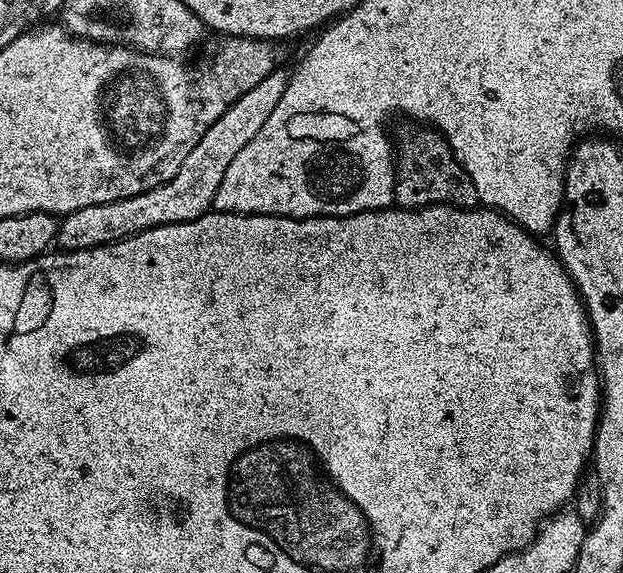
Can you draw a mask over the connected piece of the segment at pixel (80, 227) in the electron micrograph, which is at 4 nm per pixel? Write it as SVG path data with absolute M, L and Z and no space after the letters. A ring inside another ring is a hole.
M275 67L267 77L260 79L260 83L256 83L256 87L239 95L228 107L228 111L224 111L224 115L220 115L220 119L216 119L216 123L212 123L208 131L204 131L200 143L196 143L196 147L188 151L188 159L180 163L180 171L176 171L176 175L172 175L168 183L152 187L128 199L96 203L77 209L75 213L65 214L60 221L61 236L71 237L75 246L93 247L123 241L126 237L134 237L152 227L188 223L211 212L216 191L220 191L220 182L224 179L224 171L228 171L240 147L244 147L248 139L255 137L256 131L264 127L268 115L276 111L276 103L280 103L280 95L284 95L289 82L290 73L282 70L282 67Z

